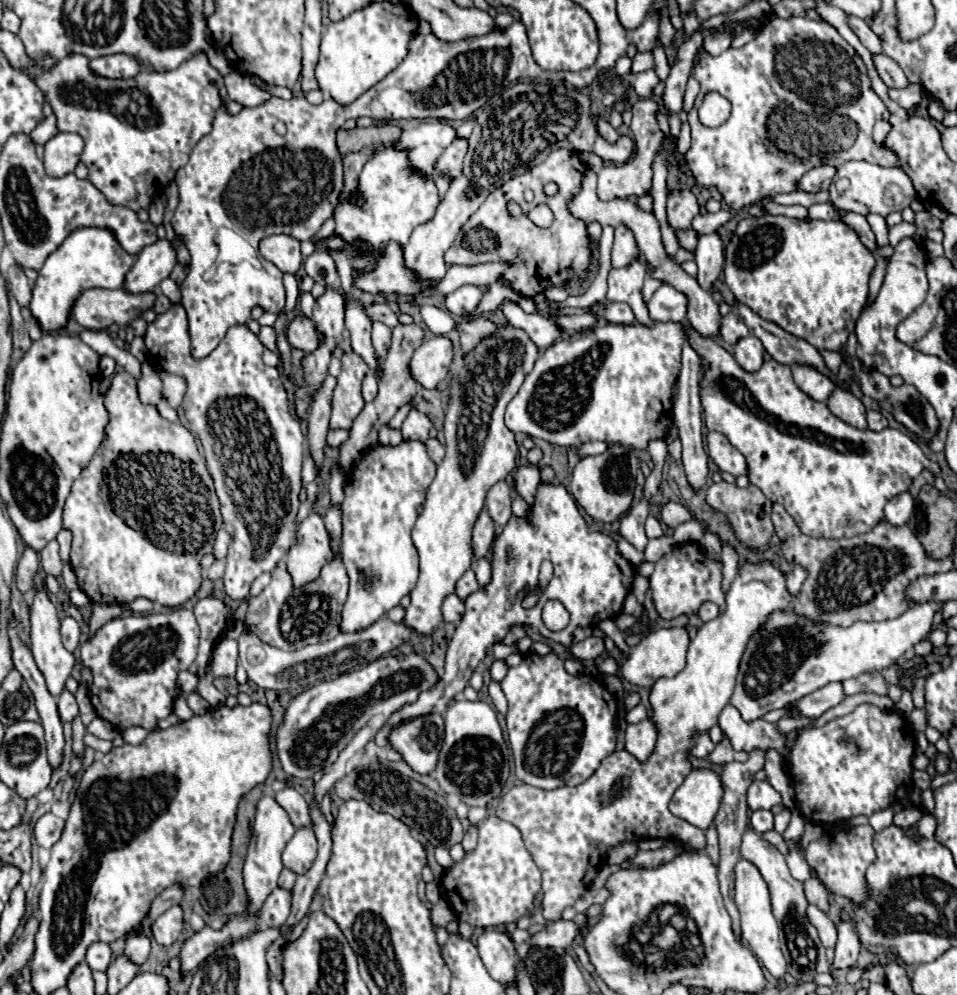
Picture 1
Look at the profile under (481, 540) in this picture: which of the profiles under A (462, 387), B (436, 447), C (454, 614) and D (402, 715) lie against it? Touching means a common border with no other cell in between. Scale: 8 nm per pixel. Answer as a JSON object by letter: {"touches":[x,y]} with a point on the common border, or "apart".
{"A":{"touches":[472,532]},"B":"apart","C":"apart","D":{"touches":[494,539]}}

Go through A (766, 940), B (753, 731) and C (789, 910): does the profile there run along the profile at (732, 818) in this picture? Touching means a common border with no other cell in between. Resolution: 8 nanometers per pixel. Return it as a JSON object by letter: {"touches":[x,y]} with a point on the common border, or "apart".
{"A":{"touches":[734,900]},"B":{"touches":[757,748]},"C":{"touches":[741,843]}}

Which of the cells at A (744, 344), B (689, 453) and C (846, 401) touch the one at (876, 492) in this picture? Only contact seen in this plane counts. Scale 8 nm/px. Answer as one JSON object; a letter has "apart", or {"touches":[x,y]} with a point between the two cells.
{"A":{"touches":[743,368]},"B":{"touches":[699,379]},"C":{"touches":[843,420]}}

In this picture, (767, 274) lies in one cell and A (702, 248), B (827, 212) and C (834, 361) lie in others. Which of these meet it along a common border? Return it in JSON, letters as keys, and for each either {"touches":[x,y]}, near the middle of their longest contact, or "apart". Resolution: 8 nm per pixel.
{"A":{"touches":[724,259]},"B":{"touches":[823,219]},"C":{"touches":[831,350]}}

